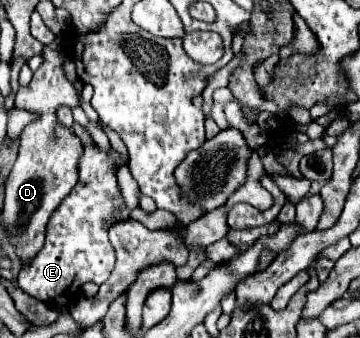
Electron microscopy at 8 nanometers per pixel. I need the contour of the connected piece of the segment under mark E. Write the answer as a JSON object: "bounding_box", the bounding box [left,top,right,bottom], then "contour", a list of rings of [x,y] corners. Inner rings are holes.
{"bounding_box":[18,147,128,303],"contour":[[[86,147],[80,157],[80,179],[70,195],[60,203],[48,221],[48,237],[44,247],[30,259],[28,265],[22,265],[18,285],[28,295],[48,303],[60,299],[74,299],[80,285],[92,281],[102,285],[114,269],[114,249],[108,241],[108,227],[114,221],[128,219],[128,209],[118,191],[116,183],[118,155],[102,153],[98,147]],[[120,209],[120,215],[114,219],[112,211]]]}

